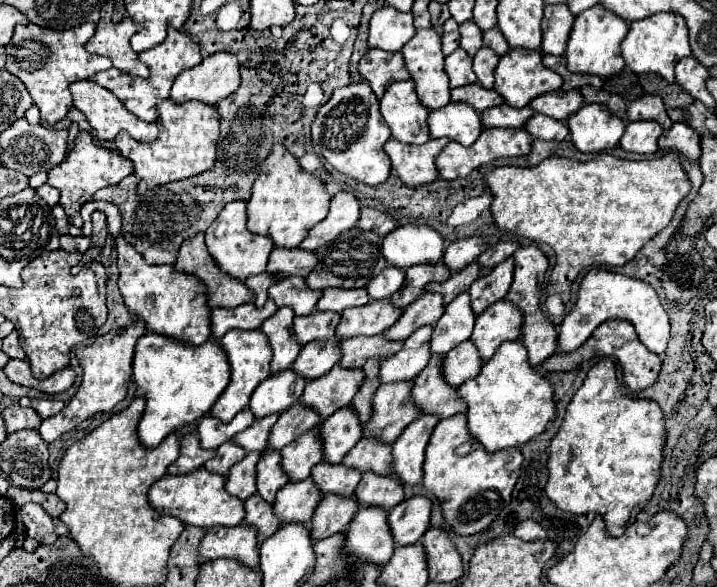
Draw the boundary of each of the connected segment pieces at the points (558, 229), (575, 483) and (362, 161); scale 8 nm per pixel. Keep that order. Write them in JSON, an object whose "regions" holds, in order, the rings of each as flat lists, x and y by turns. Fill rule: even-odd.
{"regions":[[[667,152,661,158,653,160,619,160,611,154,599,154,589,162,579,162,573,158,547,158,535,168,517,168,503,166,487,172,487,188,493,192,493,218,497,226,505,232,529,238,537,244,549,244,555,250,555,268,547,286,547,294,561,294,563,302,571,298,571,284,577,276,595,266,625,266,635,258,635,254,659,232,663,230,677,204,689,194,691,182,681,166,677,152]],[[603,358,599,364,595,364,589,370,583,386,577,390,571,404,567,406,563,426,559,428,557,436,551,440,549,462,547,462,549,480,545,492,549,500,565,512,601,514,605,518,607,534,619,536,627,528,627,522,631,522,631,514,647,506,647,502,655,492,655,486,661,480,665,440,667,440,667,430,665,430,665,418,659,404,647,398,625,394,617,380,615,362,611,358]],[[367,82,349,84,337,88,327,104,321,106,313,130,313,148,341,174,355,178,363,184,377,186,387,180,391,162,383,150,383,144,391,138,391,130,379,112,379,100]]]}

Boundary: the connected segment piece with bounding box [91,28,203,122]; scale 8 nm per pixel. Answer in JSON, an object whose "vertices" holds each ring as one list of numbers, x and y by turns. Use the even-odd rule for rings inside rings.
{"vertices":[[171,28,169,34,167,34,167,38,165,38,161,44,157,44,157,46,141,52,141,54,139,54,139,60,145,62,145,64,149,66,149,70,151,70,151,76,145,78,145,80,143,80,143,78,137,78,137,76,123,74,123,72,119,72,117,68,109,68,107,72,99,72,99,74,97,74,95,78,91,78,91,80,97,82,99,86,111,90,111,92,123,102,123,106,125,106,129,112,133,112,135,116,139,116,141,120,145,120,145,122,155,122,157,116,159,116,159,110,157,110,157,108,159,108,159,102,163,102,163,100,169,98,173,80,175,80,183,70,199,64,203,58,201,58,201,52,199,52,199,44,193,42,187,32,181,32,181,30]]}

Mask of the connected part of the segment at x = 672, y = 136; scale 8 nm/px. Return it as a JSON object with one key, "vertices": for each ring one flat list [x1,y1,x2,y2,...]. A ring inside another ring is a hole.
{"vertices":[[675,122,667,132,661,134,659,138,659,148,669,148,669,150,677,150,683,156,687,156,689,160,697,162,701,156,701,136,695,134,695,130,691,130,687,124]]}

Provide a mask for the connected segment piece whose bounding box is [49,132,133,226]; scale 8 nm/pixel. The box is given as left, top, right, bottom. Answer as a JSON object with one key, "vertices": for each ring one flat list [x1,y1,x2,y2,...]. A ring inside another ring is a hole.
{"vertices":[[79,132,79,136,77,136,73,148,67,152,65,160,59,166,49,170,49,186,57,188,61,192,61,202,59,204,63,206,69,222,77,224,77,226,83,226,83,220,79,216,81,206,85,202,89,202,91,196,97,190,101,190,105,186,115,186,129,174,133,174,133,164,127,158,123,158,115,150,107,150,107,148,99,146,91,138,89,132]]}

